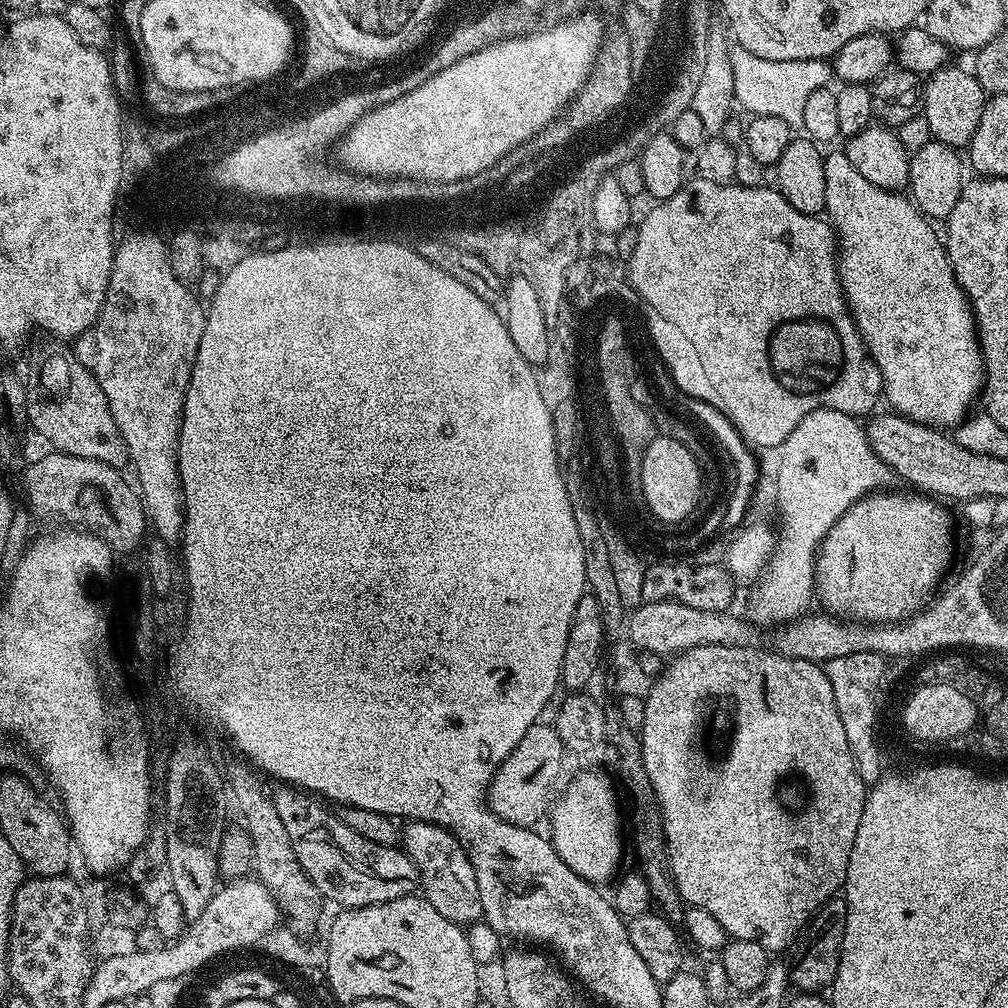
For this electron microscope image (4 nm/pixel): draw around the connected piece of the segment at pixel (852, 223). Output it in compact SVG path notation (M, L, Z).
M842 150L828 152L824 158L824 169L826 170L826 206L824 212L826 219L833 228L836 229L838 237L838 267L840 269L840 285L844 291L844 301L852 311L852 320L856 324L856 329L860 332L864 344L868 348L868 354L878 366L880 377L884 383L883 395L886 400L893 404L895 411L899 415L919 424L930 424L934 428L941 430L951 429L960 423L973 411L972 403L977 403L984 387L984 356L980 353L980 339L976 334L976 318L972 315L972 308L968 302L968 297L960 289L960 283L956 281L956 275L952 269L952 264L948 261L948 249L944 246L944 241L934 229L933 221L929 220L907 195L882 190L882 186L874 186L874 182L866 182L858 170L854 170L850 158Z

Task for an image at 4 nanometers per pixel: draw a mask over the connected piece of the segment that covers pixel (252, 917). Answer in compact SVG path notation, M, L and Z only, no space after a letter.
M236 878L228 885L221 887L210 898L206 910L198 914L196 920L185 927L180 937L188 944L188 964L191 967L200 966L206 959L212 960L223 952L232 952L235 948L248 948L259 945L263 932L266 932L275 920L277 905L267 887L256 878Z

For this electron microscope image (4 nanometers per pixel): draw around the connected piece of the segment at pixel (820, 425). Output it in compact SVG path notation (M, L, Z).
M819 408L806 414L781 446L782 471L779 473L779 483L776 487L778 496L774 502L780 510L782 524L778 527L771 558L761 572L759 580L755 581L753 588L756 589L752 592L752 601L748 604L748 612L746 611L747 619L757 626L782 626L807 611L806 606L815 591L816 551L829 532L830 526L858 499L880 487L893 487L893 482L896 482L895 472L887 468L869 446L865 427L855 417L842 414L833 408Z

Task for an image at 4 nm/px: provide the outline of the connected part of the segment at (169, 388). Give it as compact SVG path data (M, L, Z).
M132 230L124 241L115 245L112 253L112 269L110 270L110 282L106 290L104 305L100 311L100 316L96 320L94 329L95 355L94 373L98 382L101 384L102 391L106 396L106 402L109 403L110 414L113 415L114 422L117 423L118 430L125 440L128 459L131 467L136 467L136 480L140 499L144 502L144 513L148 515L148 522L151 531L159 539L169 546L176 546L181 543L184 534L184 487L182 478L178 470L178 442L180 441L180 427L184 417L184 403L186 402L186 390L190 386L190 374L194 370L194 362L198 354L198 346L202 342L202 330L204 329L204 317L206 315L205 305L196 301L196 296L191 292L189 285L175 276L171 270L171 262L168 257L168 245L162 239L155 236L157 234L152 230Z

